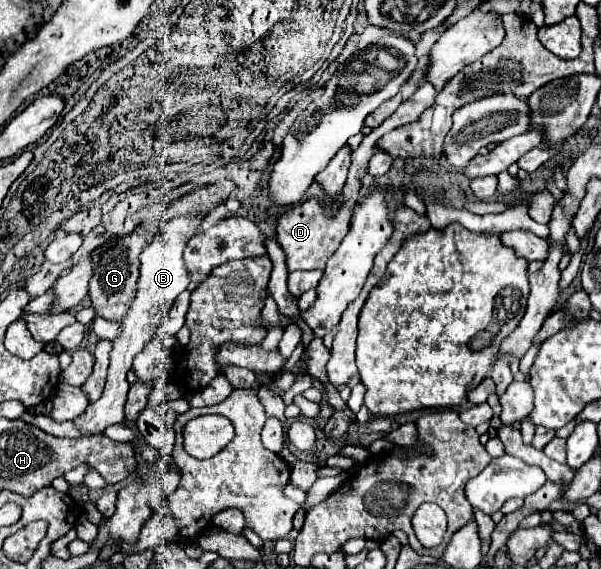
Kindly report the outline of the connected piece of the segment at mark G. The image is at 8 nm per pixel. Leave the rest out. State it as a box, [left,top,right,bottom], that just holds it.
[90,231,148,323]

